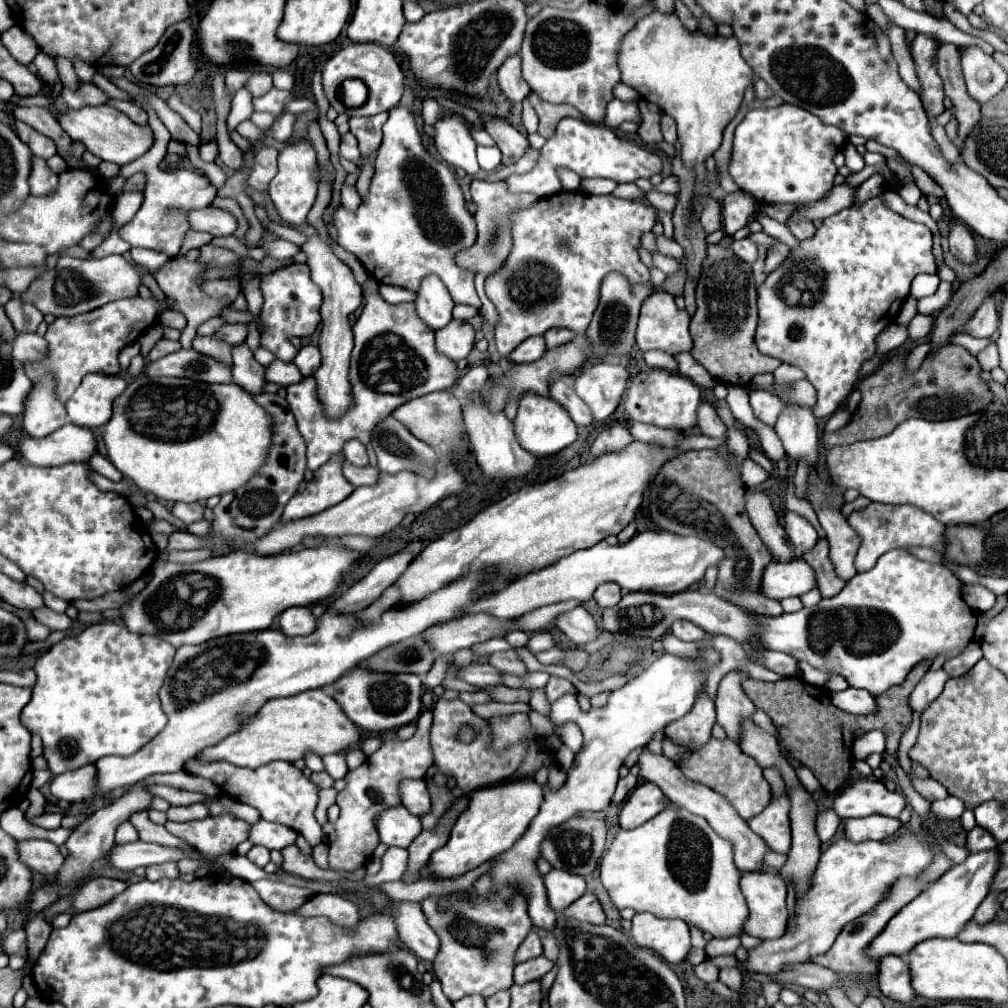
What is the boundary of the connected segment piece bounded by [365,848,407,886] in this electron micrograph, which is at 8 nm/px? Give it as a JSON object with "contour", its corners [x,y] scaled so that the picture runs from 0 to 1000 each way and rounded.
{"contour":[[[386,841],[380,849],[380,861],[372,869],[362,869],[364,879],[374,879],[382,875],[396,873],[396,869],[404,861],[404,843],[402,841]]]}

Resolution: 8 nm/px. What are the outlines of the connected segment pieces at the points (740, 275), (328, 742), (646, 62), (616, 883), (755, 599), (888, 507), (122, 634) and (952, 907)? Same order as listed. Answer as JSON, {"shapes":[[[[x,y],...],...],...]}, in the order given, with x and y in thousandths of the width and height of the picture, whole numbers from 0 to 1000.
{"shapes":[[[[713,242],[701,244],[701,254],[697,258],[697,270],[691,280],[691,310],[686,315],[686,333],[688,333],[688,347],[686,353],[701,365],[705,373],[719,381],[743,381],[749,371],[767,369],[775,359],[771,355],[759,353],[749,343],[749,325],[751,325],[751,286],[747,278],[745,262],[729,256],[725,246],[717,246]]],[[[305,685],[293,688],[289,692],[273,692],[267,694],[255,710],[247,714],[241,724],[221,732],[217,738],[203,742],[195,752],[199,754],[225,754],[233,760],[255,762],[267,758],[271,754],[293,756],[301,752],[305,746],[313,746],[316,750],[336,748],[346,742],[352,742],[358,736],[358,724],[340,708],[336,698],[322,688],[322,685]]],[[[652,8],[648,14],[640,16],[620,38],[614,52],[614,67],[616,67],[616,81],[630,87],[642,101],[652,103],[660,113],[670,117],[672,133],[676,139],[676,155],[680,165],[688,167],[689,161],[697,161],[703,153],[707,153],[717,139],[719,125],[729,117],[737,93],[747,79],[745,65],[737,60],[733,52],[733,42],[729,38],[701,38],[695,32],[682,32],[672,16],[658,16]]],[[[666,796],[640,817],[628,823],[614,821],[596,853],[596,875],[614,903],[628,901],[654,911],[676,911],[707,931],[739,927],[737,917],[743,903],[733,883],[733,871],[725,837],[711,829],[701,813],[670,802]]],[[[711,397],[711,411],[721,425],[722,446],[727,450],[733,464],[727,464],[725,458],[714,452],[711,446],[684,446],[674,450],[674,454],[662,458],[656,464],[654,472],[644,484],[646,514],[658,526],[676,532],[691,530],[695,534],[709,536],[709,540],[713,540],[721,548],[717,560],[713,562],[709,581],[709,589],[713,593],[739,603],[743,609],[773,611],[777,607],[775,599],[753,587],[757,565],[767,556],[767,552],[743,518],[737,500],[737,478],[733,466],[739,456],[739,446],[743,446],[743,440],[741,435],[733,427],[729,427],[725,407],[719,397]]],[[[864,498],[862,502],[845,508],[840,515],[854,534],[854,542],[848,555],[850,567],[864,565],[872,556],[872,552],[886,544],[914,542],[914,544],[926,544],[928,548],[938,548],[938,522],[932,520],[924,510],[904,500],[886,502],[886,500]]],[[[114,617],[90,619],[80,629],[68,631],[41,649],[35,659],[33,692],[23,702],[21,716],[31,728],[41,730],[43,752],[47,754],[49,764],[57,770],[92,758],[108,748],[128,750],[154,732],[166,718],[156,687],[172,651],[174,643],[164,635],[148,629],[132,629],[122,619]]],[[[977,843],[961,847],[955,857],[945,859],[941,865],[936,867],[930,875],[926,875],[918,885],[914,885],[906,895],[902,895],[894,905],[884,911],[880,921],[864,935],[860,940],[860,946],[872,954],[874,948],[888,946],[898,948],[908,937],[920,933],[920,931],[945,931],[951,923],[955,923],[955,917],[959,917],[969,899],[977,893],[981,887],[981,881],[985,877],[985,871],[991,863],[991,843]]]]}

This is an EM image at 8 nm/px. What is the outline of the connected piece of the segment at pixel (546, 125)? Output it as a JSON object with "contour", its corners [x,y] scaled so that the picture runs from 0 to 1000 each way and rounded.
{"contour":[[[525,93],[525,97],[527,97],[527,103],[529,103],[529,107],[535,115],[535,129],[533,131],[539,137],[547,137],[551,133],[551,125],[555,123],[557,117],[563,117],[563,115],[578,117],[574,111],[570,111],[570,107],[566,107],[563,103],[557,103],[557,105],[555,103],[545,103],[541,99],[535,99],[533,93]]]}

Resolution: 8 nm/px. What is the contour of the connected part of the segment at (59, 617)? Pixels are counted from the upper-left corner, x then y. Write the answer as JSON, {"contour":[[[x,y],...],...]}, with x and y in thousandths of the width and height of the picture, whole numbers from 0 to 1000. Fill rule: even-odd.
{"contour":[[[41,603],[41,605],[35,607],[33,611],[39,613],[39,617],[45,619],[49,625],[66,625],[66,623],[70,621],[66,609],[59,609],[59,607],[53,607],[53,605],[49,605],[49,603]]]}

